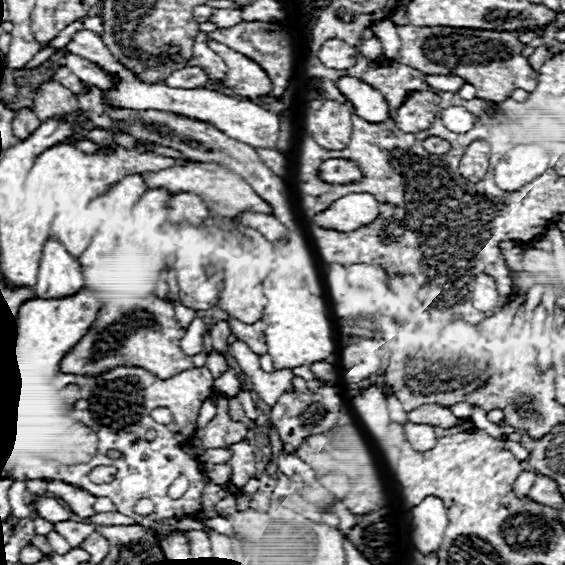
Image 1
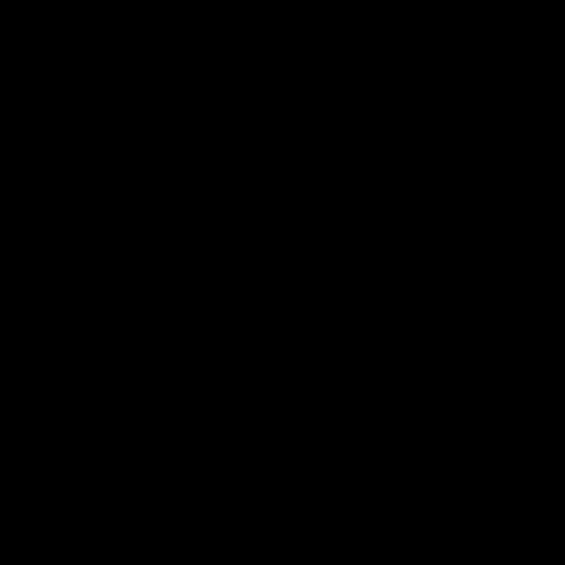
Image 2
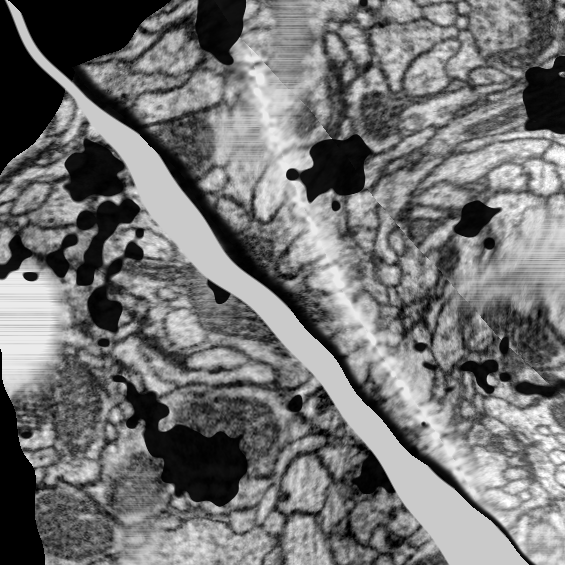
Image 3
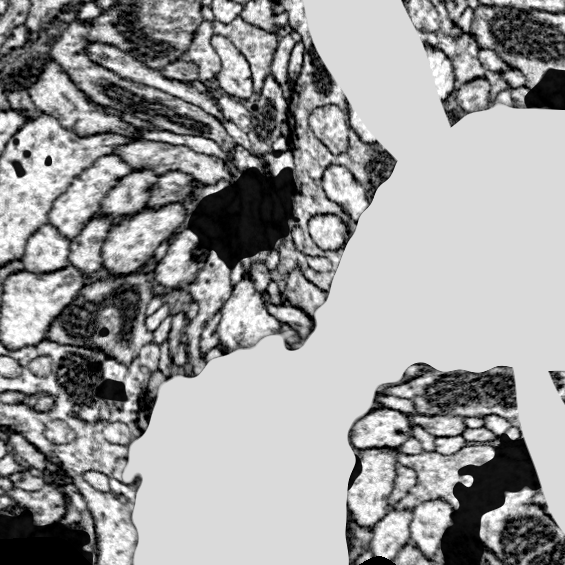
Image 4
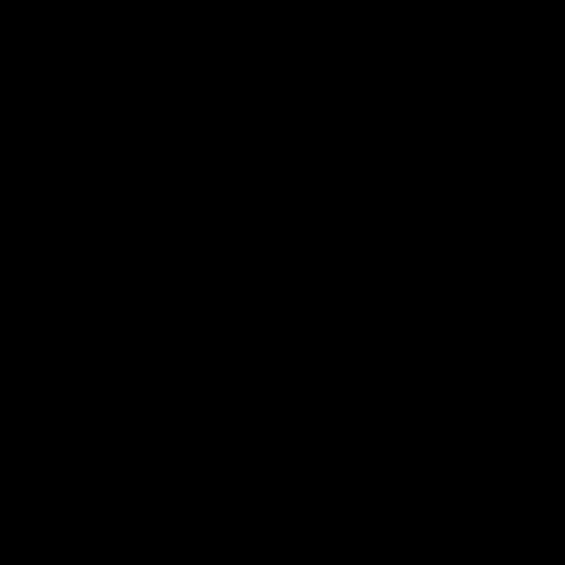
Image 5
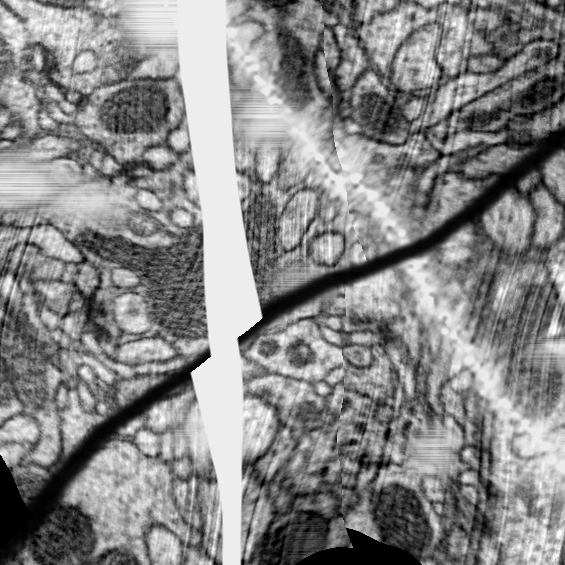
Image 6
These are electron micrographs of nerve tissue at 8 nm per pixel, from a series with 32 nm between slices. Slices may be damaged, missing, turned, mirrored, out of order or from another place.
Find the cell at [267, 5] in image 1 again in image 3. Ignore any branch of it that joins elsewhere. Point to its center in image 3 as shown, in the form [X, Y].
[398, 7]

